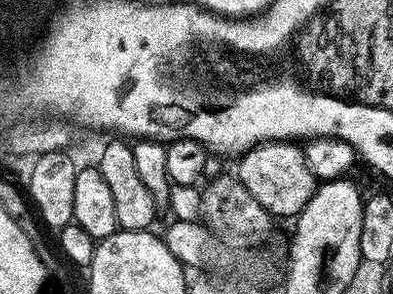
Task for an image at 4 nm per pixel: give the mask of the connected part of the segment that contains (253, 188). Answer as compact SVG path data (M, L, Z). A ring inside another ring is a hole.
M283 140L260 142L239 155L234 174L275 218L295 219L306 208L310 196L314 196L318 179L306 164L303 149L295 141Z

